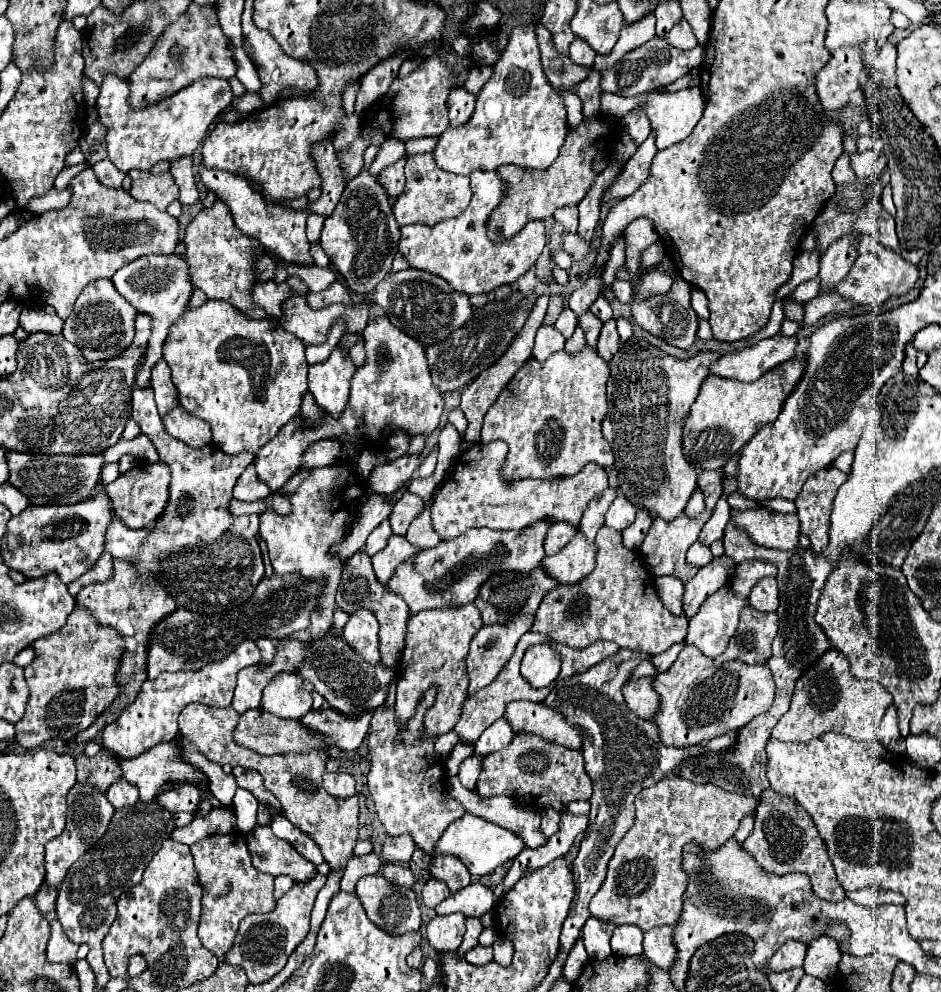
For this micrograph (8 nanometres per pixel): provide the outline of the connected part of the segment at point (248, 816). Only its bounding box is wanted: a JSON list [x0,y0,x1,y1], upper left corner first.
[233,788,257,834]

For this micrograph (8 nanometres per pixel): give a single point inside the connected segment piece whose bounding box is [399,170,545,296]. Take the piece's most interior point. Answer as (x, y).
(458, 250)

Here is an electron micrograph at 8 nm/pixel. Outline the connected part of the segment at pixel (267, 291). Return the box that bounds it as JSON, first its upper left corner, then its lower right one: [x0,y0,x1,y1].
[251,280,291,318]

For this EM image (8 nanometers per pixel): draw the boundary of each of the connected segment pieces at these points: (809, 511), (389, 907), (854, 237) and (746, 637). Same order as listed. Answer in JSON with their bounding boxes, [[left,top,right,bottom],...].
[[795,466,847,554],[355,874,421,936],[819,234,859,294],[713,608,777,664]]

